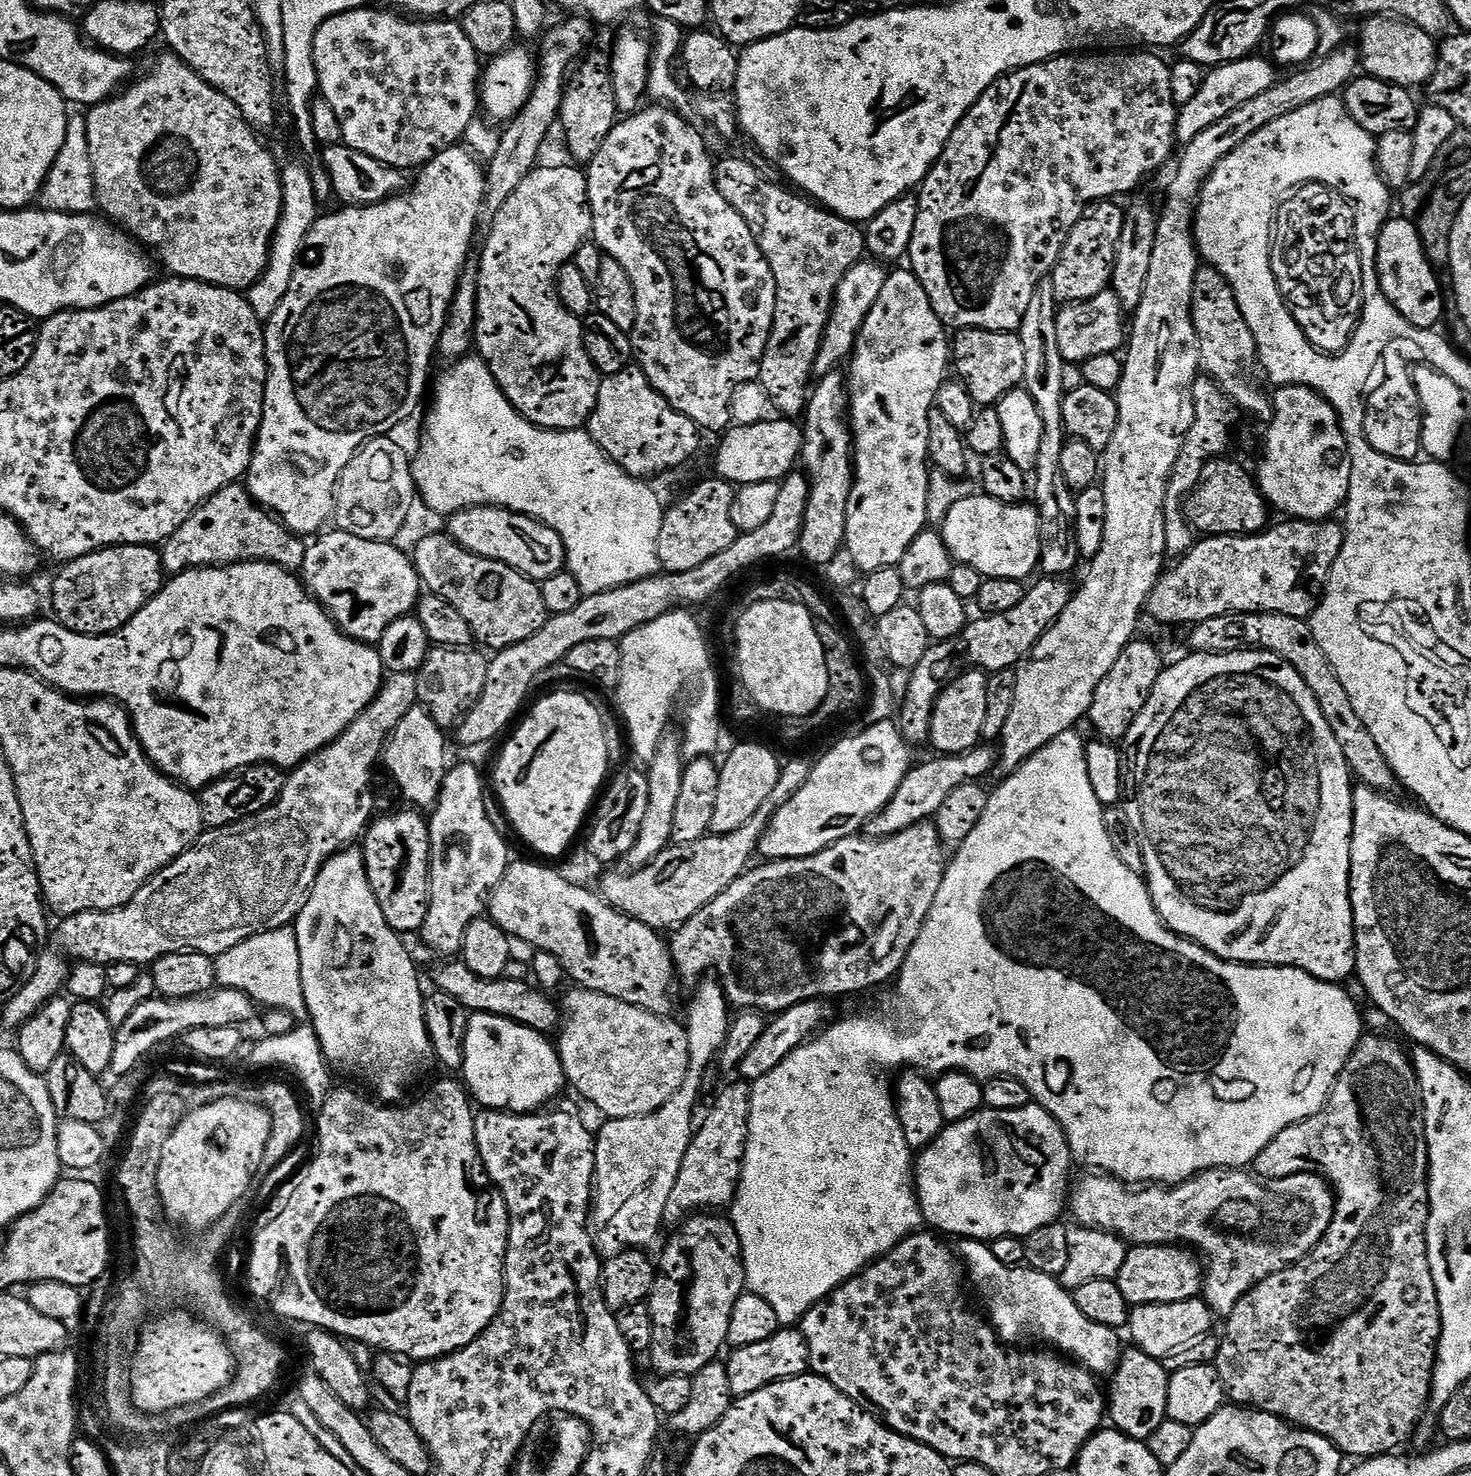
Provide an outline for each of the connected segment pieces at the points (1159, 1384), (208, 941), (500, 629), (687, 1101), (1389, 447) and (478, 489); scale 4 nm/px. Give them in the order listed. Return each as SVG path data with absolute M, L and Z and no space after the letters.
M1128 1346L1121 1351L1120 1365L1116 1368L1112 1380L1112 1393L1109 1391L1106 1396L1107 1415L1113 1420L1115 1431L1124 1432L1130 1438L1135 1440L1143 1440L1147 1442L1154 1434L1154 1430L1158 1430L1158 1426L1162 1426L1162 1422L1168 1419L1168 1377L1170 1373L1163 1363L1154 1358L1150 1358L1150 1354L1143 1352L1141 1348Z
M393 675L371 707L335 743L309 757L285 779L284 792L278 801L280 816L269 815L264 818L269 820L261 819L256 822L261 824L253 823L248 826L253 828L245 832L229 831L209 848L196 846L183 852L164 869L164 885L157 892L151 892L151 887L146 886L125 908L116 908L113 912L79 912L63 917L59 921L60 944L65 954L72 962L86 964L151 966L162 957L179 952L197 952L217 958L263 932L289 927L311 896L321 867L337 852L353 847L365 835L374 816L372 771L381 763L392 731L402 718L406 718L406 710L418 703L419 695L420 681L415 675Z
M447 531L432 532L429 536L424 536L416 544L414 551L414 563L420 574L423 587L431 595L441 596L444 603L450 605L462 618L466 618L472 626L472 631L477 637L480 636L492 647L492 650L509 648L518 642L526 642L548 621L549 611L542 602L540 584L531 580L529 576L522 575L518 570L506 566L502 562L494 562L490 558L482 558L470 550L463 548L460 543Z
M708 979L699 985L701 988L697 990L688 1010L686 1027L688 1040L692 1043L692 1066L678 1094L674 1094L674 1098L656 1112L608 1120L605 1128L598 1132L596 1170L599 1180L594 1192L594 1208L600 1211L601 1222L608 1224L612 1232L649 1232L656 1236L660 1232L660 1223L664 1220L668 1204L670 1208L672 1191L676 1189L682 1162L698 1127L696 1095L700 1092L700 1076L696 1072L704 1072L714 1064L728 1041L728 996L719 979Z
M1402 362L1385 363L1388 374L1384 382L1368 396L1369 410L1364 417L1364 430L1370 446L1386 458L1413 461L1419 451L1423 429L1422 402L1414 384L1411 369Z
M469 354L453 363L452 368L440 381L435 381L436 397L432 400L432 413L428 416L428 437L420 448L420 457L415 457L413 478L418 489L418 496L423 499L436 512L441 512L444 518L451 518L457 512L465 512L468 508L508 508L511 512L520 512L524 516L533 516L546 526L550 526L560 535L564 544L568 547L567 567L574 578L589 593L609 592L615 588L621 588L627 584L633 584L639 580L645 580L648 576L655 576L661 571L660 555L658 554L658 538L662 534L664 525L665 505L660 505L660 496L651 488L651 483L638 480L635 476L626 474L624 471L604 455L592 437L584 430L570 432L558 432L547 428L540 428L532 424L524 415L510 403L508 396L500 389L488 363L479 355Z

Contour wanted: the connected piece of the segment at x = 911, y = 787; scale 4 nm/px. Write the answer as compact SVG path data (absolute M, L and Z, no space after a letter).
M987 742L963 752L961 756L945 756L943 754L935 757L937 760L928 760L925 764L917 763L909 769L909 772L898 788L891 802L876 815L870 825L873 837L893 836L902 834L902 830L910 830L910 826L931 821L936 811L958 790L958 786L983 781L988 771L995 769L998 764L998 752Z

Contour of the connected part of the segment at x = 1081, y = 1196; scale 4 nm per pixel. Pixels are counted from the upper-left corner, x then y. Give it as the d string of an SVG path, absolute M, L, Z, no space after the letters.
M1212 1168L1208 1172L1199 1173L1193 1176L1191 1180L1187 1180L1177 1186L1144 1186L1139 1190L1125 1184L1122 1180L1116 1179L1114 1176L1107 1174L1088 1174L1088 1177L1086 1177L1077 1188L1075 1185L1075 1187L1071 1189L1070 1212L1072 1208L1073 1218L1085 1229L1113 1233L1132 1246L1142 1244L1177 1244L1180 1246L1191 1246L1197 1253L1202 1254L1203 1259L1206 1261L1206 1275L1204 1277L1204 1290L1202 1293L1203 1299L1207 1300L1208 1305L1212 1307L1213 1313L1220 1314L1220 1312L1223 1312L1223 1314L1229 1314L1234 1310L1236 1303L1247 1295L1252 1288L1258 1287L1264 1279L1270 1278L1271 1275L1278 1274L1279 1271L1294 1266L1299 1260L1304 1260L1308 1255L1312 1254L1327 1234L1328 1227L1333 1222L1333 1216L1336 1213L1337 1206L1337 1197L1334 1195L1329 1181L1327 1184L1322 1177L1312 1176L1313 1173L1311 1171L1300 1172L1296 1176L1286 1176L1282 1180L1270 1180L1267 1182L1261 1182L1255 1175L1249 1174L1249 1176L1247 1176L1246 1173L1247 1171L1244 1170Z

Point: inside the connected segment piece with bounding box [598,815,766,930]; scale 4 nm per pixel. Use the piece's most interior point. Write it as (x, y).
(684, 878)

